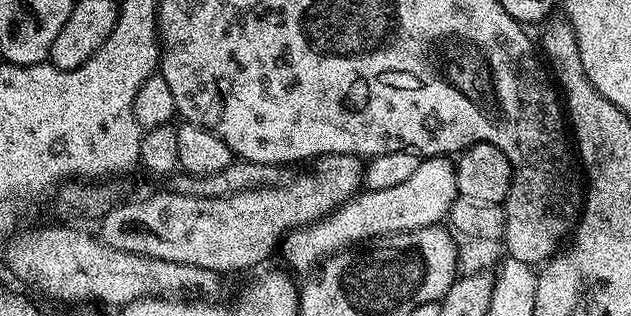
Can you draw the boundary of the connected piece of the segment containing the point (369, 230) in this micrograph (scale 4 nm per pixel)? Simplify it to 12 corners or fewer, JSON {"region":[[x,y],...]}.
{"region":[[421,159],[282,241],[293,273],[390,234],[447,221],[455,163]]}

